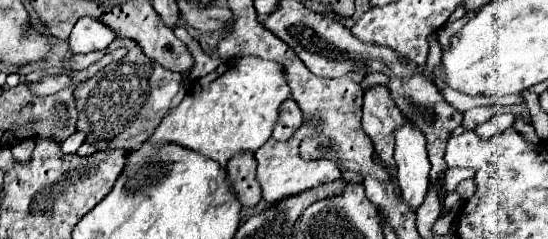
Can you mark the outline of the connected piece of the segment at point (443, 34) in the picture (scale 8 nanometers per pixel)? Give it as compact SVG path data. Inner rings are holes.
M466 16L462 18L462 20L456 20L452 25L445 25L440 30L438 30L438 40L440 40L440 44L442 44L442 48L448 48L448 44L450 44L450 38L462 28L466 24Z

